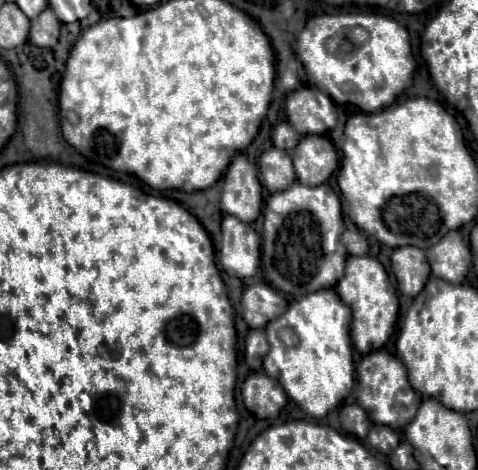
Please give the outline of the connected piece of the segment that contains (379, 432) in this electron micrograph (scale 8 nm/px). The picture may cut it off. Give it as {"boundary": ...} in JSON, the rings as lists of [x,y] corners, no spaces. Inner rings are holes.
{"boundary":[[[373,426],[369,436],[367,436],[367,442],[375,450],[379,450],[383,454],[389,454],[389,452],[393,452],[399,446],[399,436],[389,426]]]}

